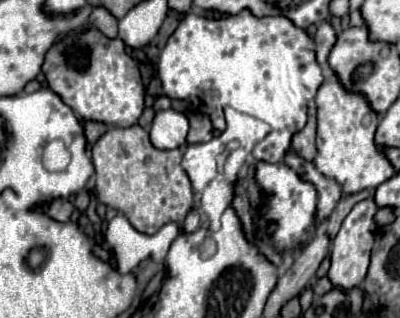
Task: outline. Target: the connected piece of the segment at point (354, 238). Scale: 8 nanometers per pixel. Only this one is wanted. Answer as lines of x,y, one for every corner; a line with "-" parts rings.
362,200
358,202
352,212
346,216
346,220
342,222
340,232
336,234
336,238
332,240
332,254
330,254
330,270
328,270
328,278
336,288
342,290
352,290
362,286
366,274
368,274
368,264
370,264
370,250
374,244
374,230
376,230
376,216
378,206
374,204
374,200

